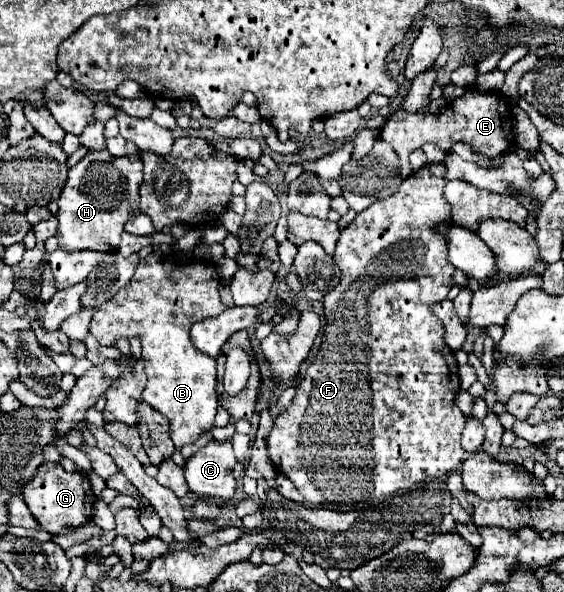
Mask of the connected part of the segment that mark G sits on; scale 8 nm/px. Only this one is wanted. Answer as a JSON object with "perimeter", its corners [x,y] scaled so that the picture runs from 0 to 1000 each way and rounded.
{"perimeter":[[[76,782],[73,796],[66,796],[59,813],[51,813],[51,823],[44,823],[41,843],[48,846],[69,887],[90,904],[105,904],[115,890],[140,890],[154,883],[168,850],[168,836],[161,829],[158,813],[137,796],[119,799],[105,782]]]}

